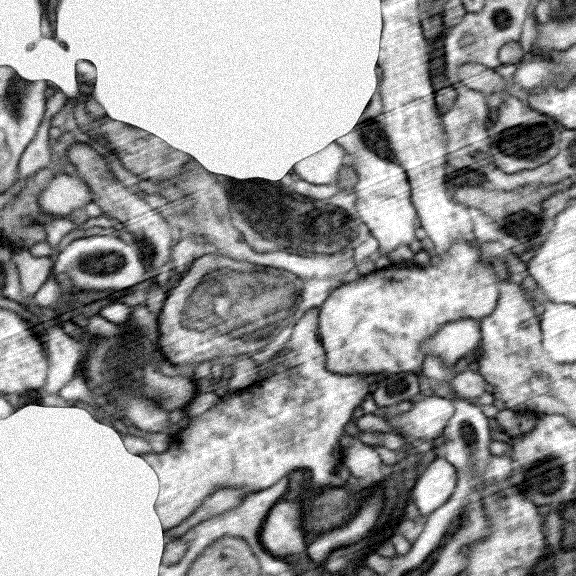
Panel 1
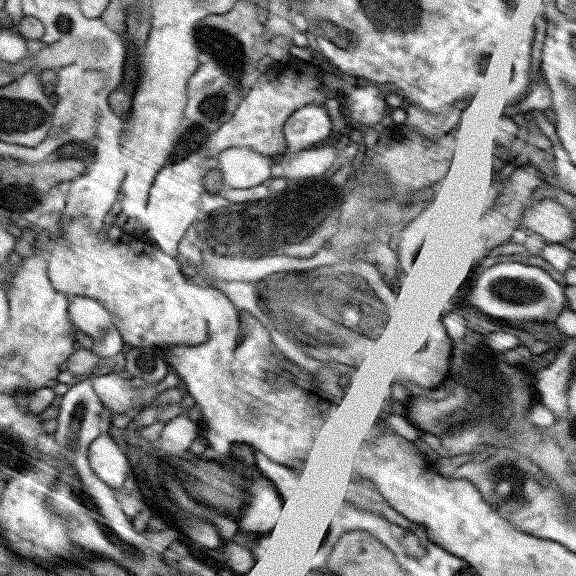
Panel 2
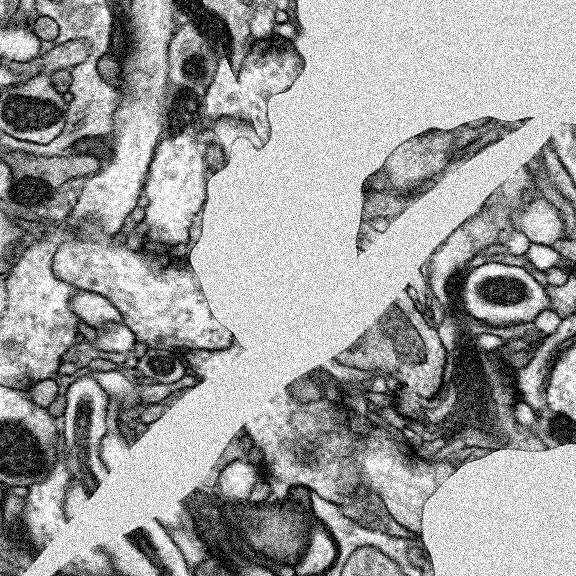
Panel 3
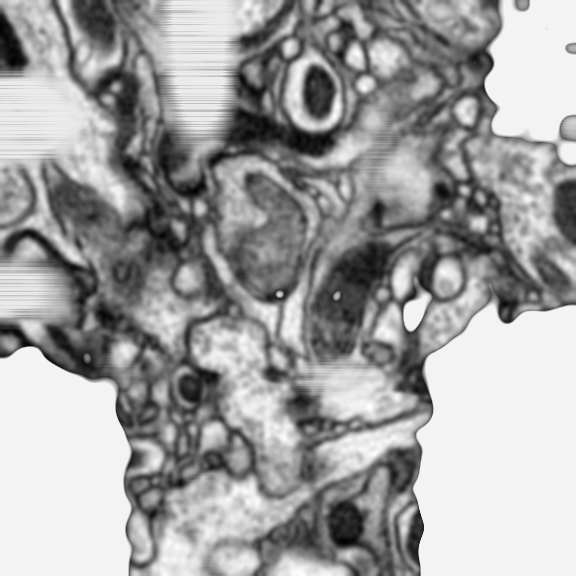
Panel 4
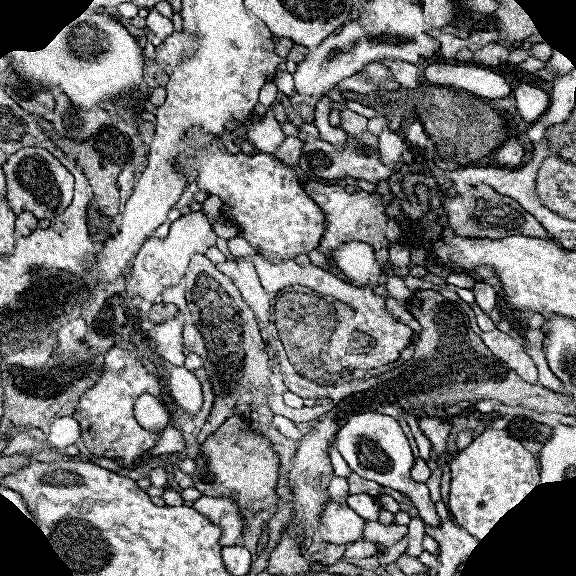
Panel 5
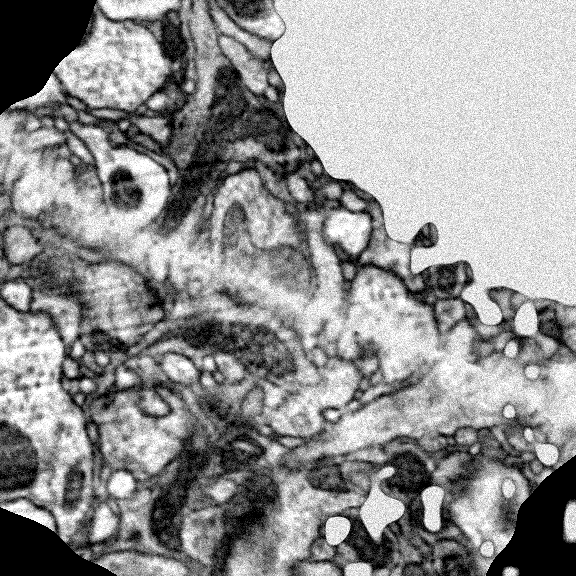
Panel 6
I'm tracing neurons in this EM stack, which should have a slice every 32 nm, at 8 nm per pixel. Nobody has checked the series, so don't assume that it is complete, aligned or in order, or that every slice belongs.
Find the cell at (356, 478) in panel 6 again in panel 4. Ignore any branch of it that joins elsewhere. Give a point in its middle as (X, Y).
(370, 505)

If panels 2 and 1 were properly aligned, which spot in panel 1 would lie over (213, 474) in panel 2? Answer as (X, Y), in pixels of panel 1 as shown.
(329, 499)

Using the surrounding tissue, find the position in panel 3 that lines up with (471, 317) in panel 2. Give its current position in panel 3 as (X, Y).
(459, 322)

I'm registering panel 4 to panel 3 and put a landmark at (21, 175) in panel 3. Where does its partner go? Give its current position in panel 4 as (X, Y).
(361, 537)

